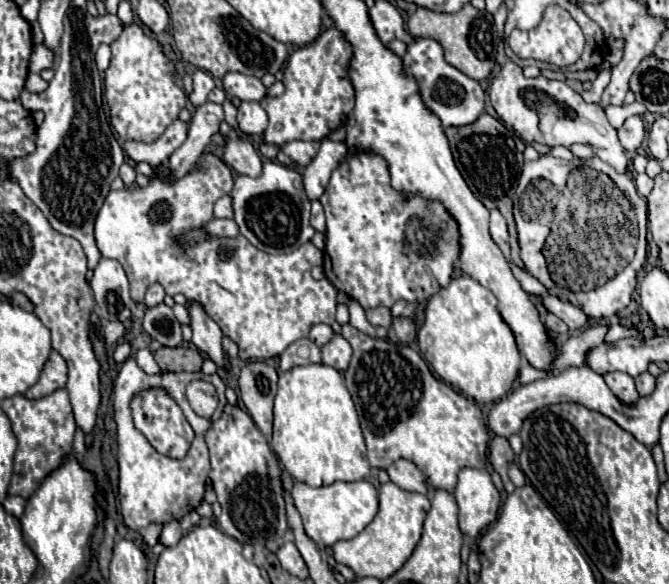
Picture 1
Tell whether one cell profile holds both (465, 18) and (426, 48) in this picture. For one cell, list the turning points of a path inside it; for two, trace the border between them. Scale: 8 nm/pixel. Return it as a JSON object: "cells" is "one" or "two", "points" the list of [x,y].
{"cells":"two","points":[[413,38],[425,37],[436,39],[444,48],[446,61],[456,67],[456,69],[459,69],[464,75],[479,82]]}

